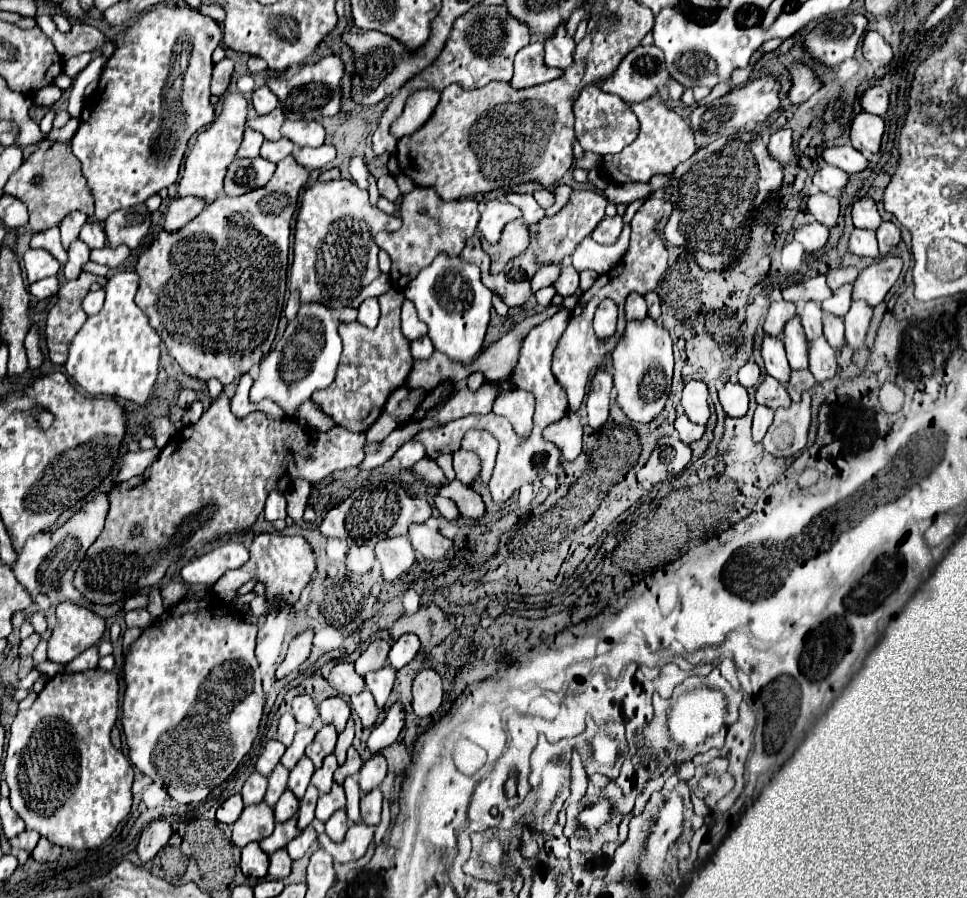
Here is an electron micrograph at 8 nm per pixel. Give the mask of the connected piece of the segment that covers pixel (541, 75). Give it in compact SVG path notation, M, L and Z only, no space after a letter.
M532 42L528 46L524 46L514 60L514 78L510 80L510 84L514 88L528 88L528 86L536 86L542 82L550 82L556 80L564 74L564 70L560 68L550 68L544 64L544 48L540 42Z

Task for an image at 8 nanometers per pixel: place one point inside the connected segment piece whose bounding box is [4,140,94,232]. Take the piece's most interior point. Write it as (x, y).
(51, 183)

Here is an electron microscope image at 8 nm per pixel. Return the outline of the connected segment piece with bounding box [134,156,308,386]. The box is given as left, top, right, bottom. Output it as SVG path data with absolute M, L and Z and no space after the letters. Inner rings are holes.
M292 156L280 160L276 164L276 172L272 176L272 180L258 188L252 190L244 196L222 196L216 198L216 202L210 202L192 222L188 222L186 226L182 226L176 232L166 232L162 230L156 240L152 242L152 246L138 258L136 262L136 274L140 276L138 282L138 292L136 292L136 304L146 312L146 316L150 318L150 326L160 334L162 342L168 348L168 354L180 364L180 368L188 374L188 376L196 376L200 380L208 380L208 378L218 378L224 386L232 384L234 378L238 378L240 374L248 372L252 366L258 366L260 360L268 354L268 350L272 348L274 336L276 336L276 326L284 308L284 292L286 292L286 268L288 268L288 244L290 244L290 220L292 214L296 210L296 202L298 202L298 192L304 188L304 184L308 182L308 170L304 166L300 166Z

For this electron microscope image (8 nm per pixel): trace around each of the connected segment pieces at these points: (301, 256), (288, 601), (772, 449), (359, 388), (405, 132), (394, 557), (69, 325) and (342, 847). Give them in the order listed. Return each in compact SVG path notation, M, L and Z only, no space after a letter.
M340 178L308 184L294 228L294 262L289 271L289 288L300 290L302 302L324 302L334 310L348 306L364 286L380 276L380 248L372 242L374 234L398 228L400 218L372 206L368 192L350 180Z
M258 534L250 546L250 560L240 566L238 570L228 570L216 584L214 592L224 602L234 602L237 598L237 590L252 578L258 578L266 586L266 598L270 608L286 608L294 606L300 598L300 592L310 582L310 576L314 572L314 556L312 548L302 536L284 536L284 534Z
M802 392L802 400L788 408L778 408L762 444L772 456L788 458L806 448L810 428L810 394Z
M390 288L378 297L382 301L376 330L368 330L358 322L340 324L344 350L336 380L328 388L318 390L311 397L312 402L324 414L328 414L338 426L344 426L350 432L366 432L376 422L376 418L384 410L388 396L406 382L414 364L414 358L410 356L410 342L400 330L400 310L404 302L404 292L398 288Z
M426 88L422 92L414 92L408 98L408 102L404 104L402 116L390 128L394 137L399 139L414 134L420 126L424 126L430 120L430 116L434 114L438 102L440 102L440 94L434 88L432 90Z
M406 536L380 540L374 548L376 560L382 566L382 578L394 582L406 574L406 570L416 562L416 554Z
M82 272L76 280L66 282L58 290L56 304L48 310L46 320L46 348L48 358L52 364L60 366L66 358L68 342L72 340L72 334L80 330L80 326L86 322L86 314L80 308L80 302L84 294L90 290L92 282L98 282L103 288L106 287L108 279L101 276L94 276L90 272Z
M315 818L311 822L311 826L317 832L317 840L320 842L320 846L334 858L334 862L352 862L352 860L362 858L366 854L368 846L370 846L370 842L374 840L374 828L364 824L364 822L352 824L342 842L332 842L326 836L324 823L320 820Z

